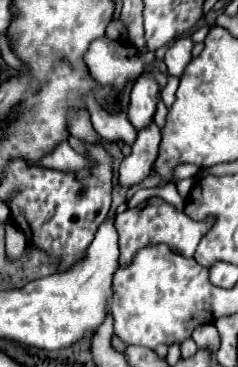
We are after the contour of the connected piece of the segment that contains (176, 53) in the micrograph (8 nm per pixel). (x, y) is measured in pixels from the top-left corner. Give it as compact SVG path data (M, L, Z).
M178 38L164 54L164 62L168 66L168 74L172 76L182 76L184 68L190 62L190 52L192 52L192 40L190 38Z

